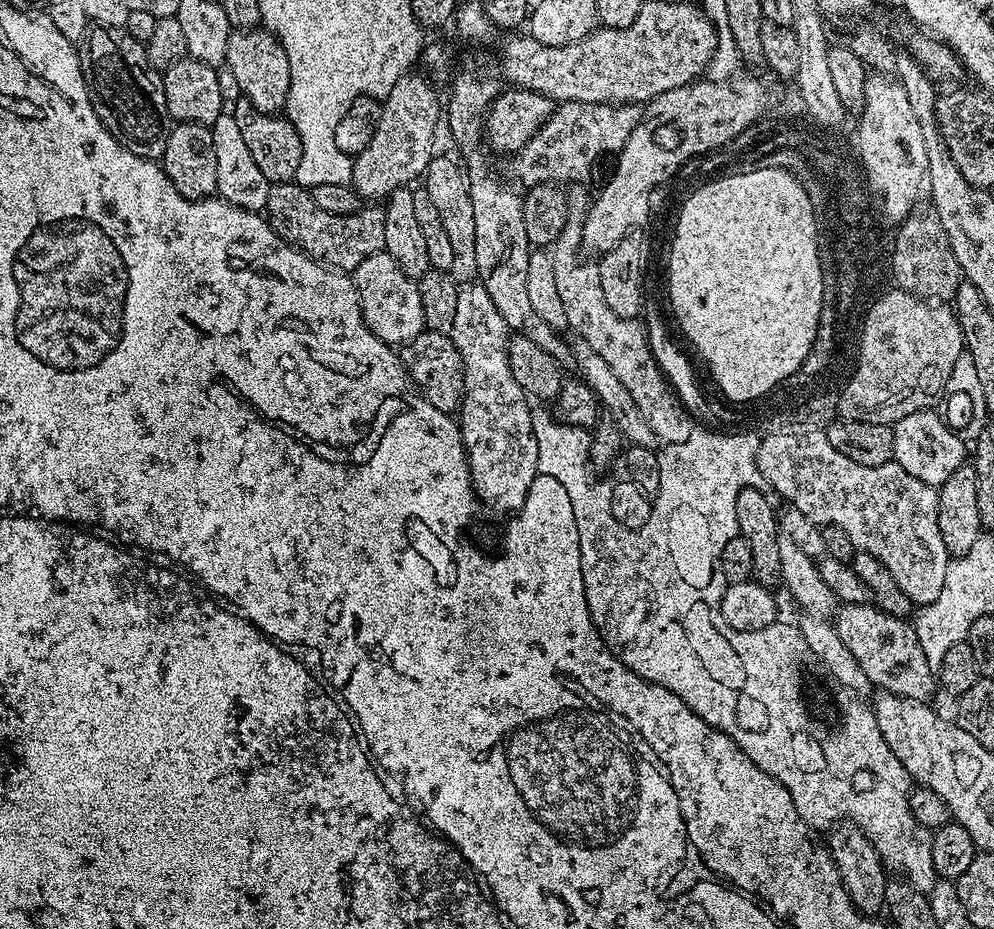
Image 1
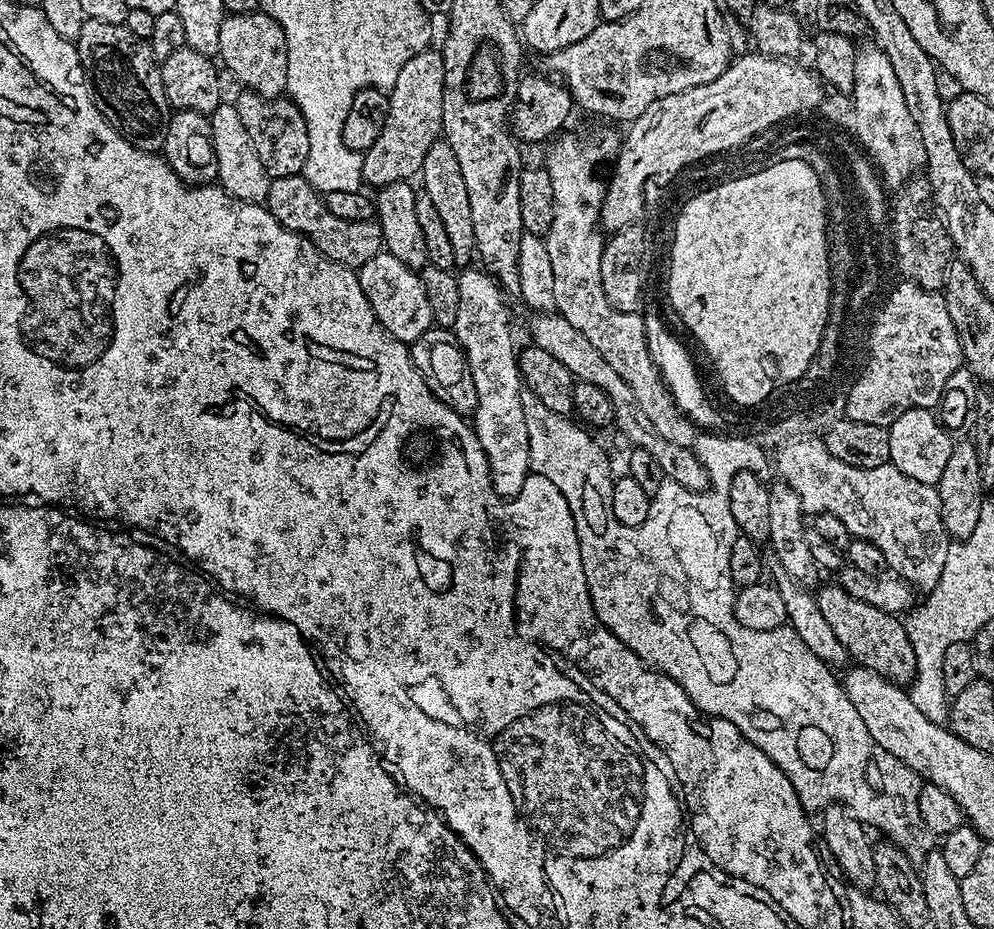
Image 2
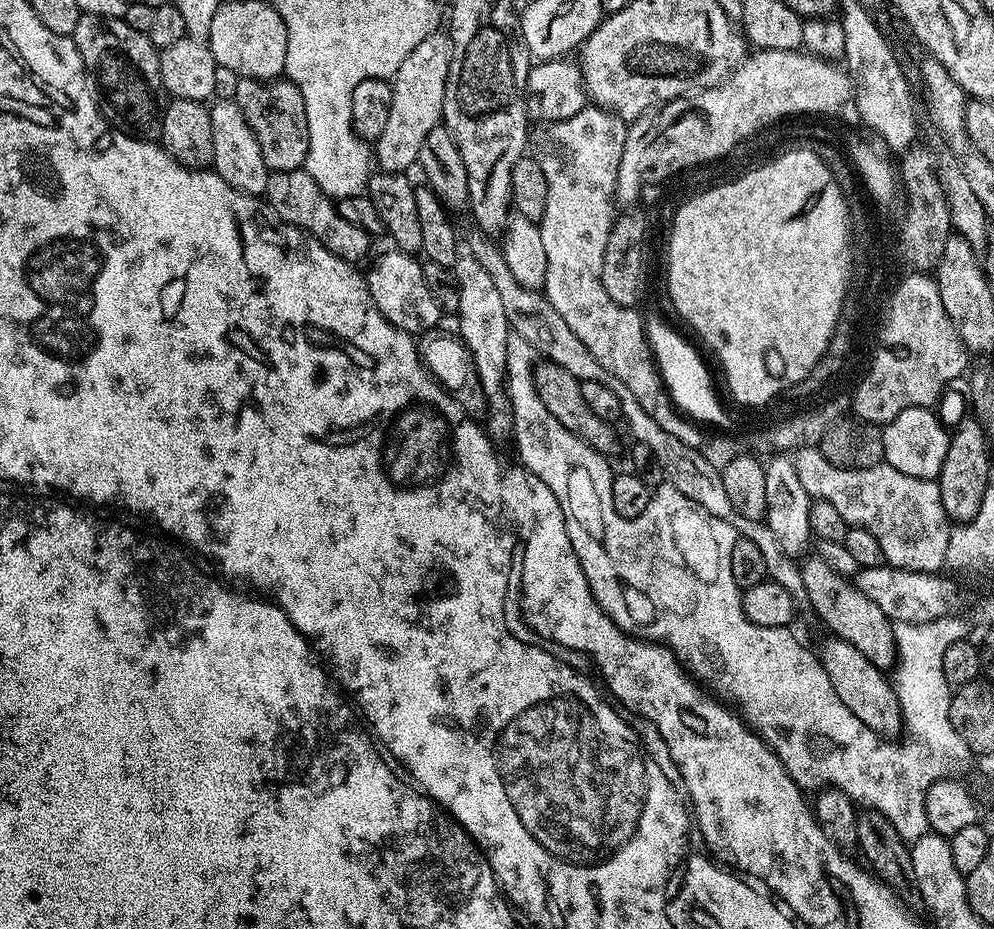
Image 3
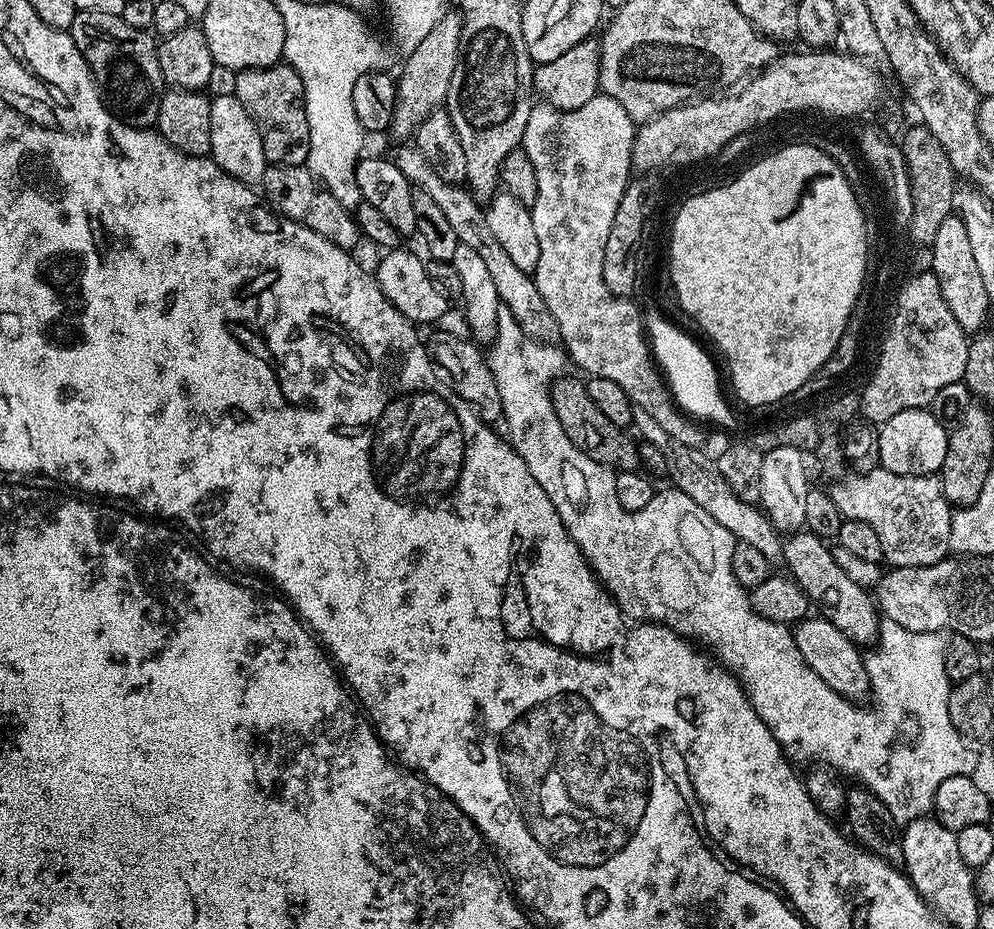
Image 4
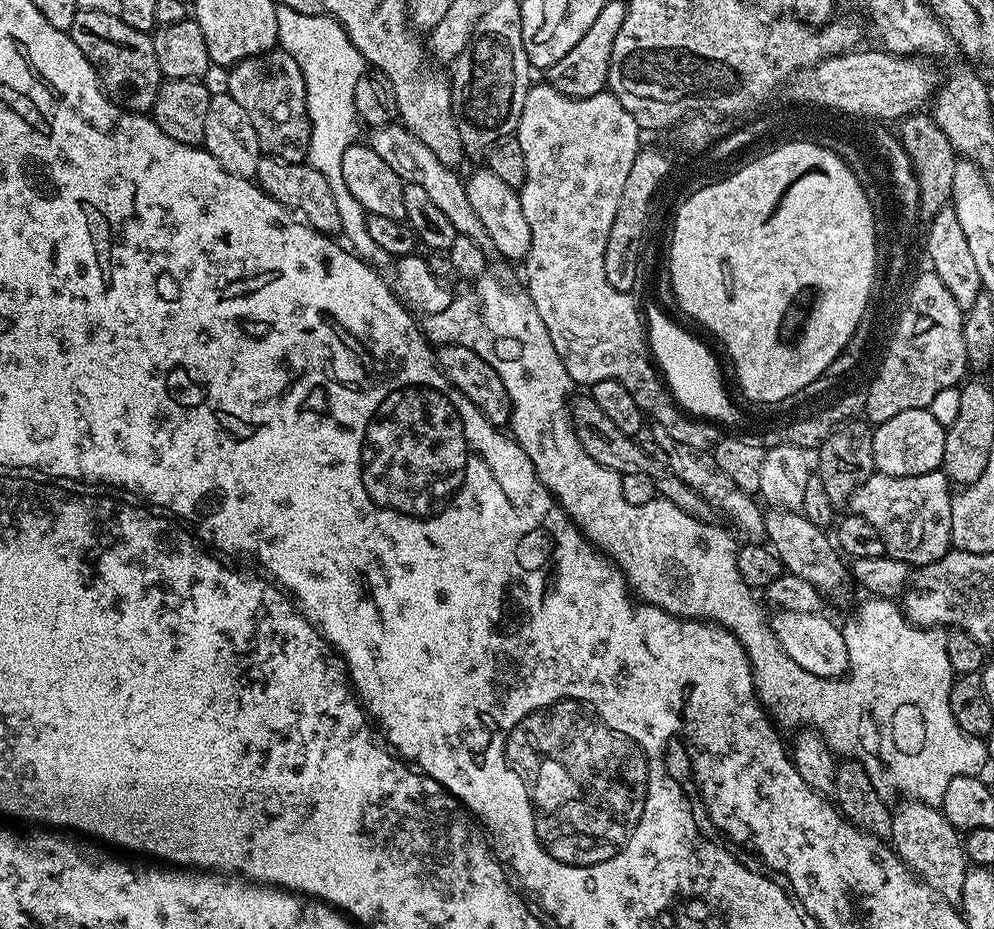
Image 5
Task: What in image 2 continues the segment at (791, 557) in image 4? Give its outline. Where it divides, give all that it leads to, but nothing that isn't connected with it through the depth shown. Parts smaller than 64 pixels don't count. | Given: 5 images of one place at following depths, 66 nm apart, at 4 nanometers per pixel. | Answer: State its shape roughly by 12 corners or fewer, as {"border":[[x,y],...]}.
{"border":[[815,593],[818,610],[859,667],[911,685],[905,621],[846,594]]}

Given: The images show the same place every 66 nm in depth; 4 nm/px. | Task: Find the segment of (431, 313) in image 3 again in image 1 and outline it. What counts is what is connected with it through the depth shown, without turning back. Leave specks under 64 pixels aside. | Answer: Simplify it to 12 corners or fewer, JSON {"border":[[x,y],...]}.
{"border":[[388,252],[354,279],[364,324],[403,346],[425,331],[420,285]]}

